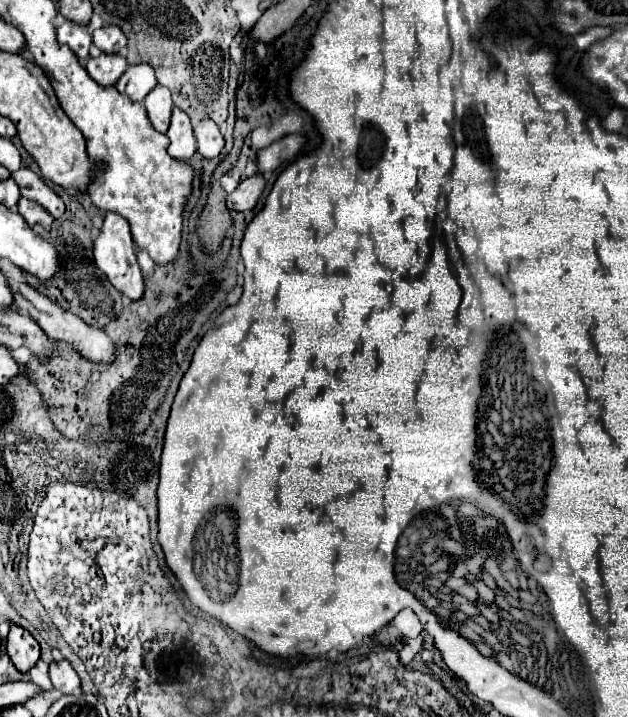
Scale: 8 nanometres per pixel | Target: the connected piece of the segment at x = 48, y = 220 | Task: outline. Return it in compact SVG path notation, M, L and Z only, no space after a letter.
M22 197L22 199L18 201L18 213L26 219L26 223L28 223L30 227L40 225L40 227L44 227L44 229L50 229L50 225L54 223L52 215L50 215L42 205L38 205L36 201L30 201L30 199L26 199L26 197Z

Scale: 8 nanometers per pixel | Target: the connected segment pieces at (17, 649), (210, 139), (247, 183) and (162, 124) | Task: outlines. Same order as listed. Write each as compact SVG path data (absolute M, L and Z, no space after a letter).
M10 623L6 649L8 649L8 655L10 655L12 663L22 673L28 671L30 667L34 667L38 657L40 657L38 641L30 635L30 631L26 631L24 627L20 627L16 623Z
M202 119L196 127L196 141L198 141L198 153L206 159L218 157L224 149L224 135L220 133L218 125L212 119Z
M256 173L252 177L244 179L238 185L238 189L232 195L228 195L228 199L226 199L228 209L234 209L234 211L254 209L256 207L256 201L260 199L260 195L264 191L264 185L266 185L266 181L264 181L262 173Z
M156 85L144 99L144 107L148 111L148 117L154 125L154 129L160 133L166 133L166 129L170 125L170 113L174 107L168 89L164 89L164 85Z

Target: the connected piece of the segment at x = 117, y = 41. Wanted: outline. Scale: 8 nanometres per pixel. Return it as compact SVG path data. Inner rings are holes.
M108 25L108 27L96 29L92 33L92 41L104 53L122 53L128 43L124 31L118 25Z

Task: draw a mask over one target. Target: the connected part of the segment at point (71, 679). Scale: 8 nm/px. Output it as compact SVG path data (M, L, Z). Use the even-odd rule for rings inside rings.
M66 659L50 663L50 679L52 685L62 693L74 693L80 689L80 677Z

